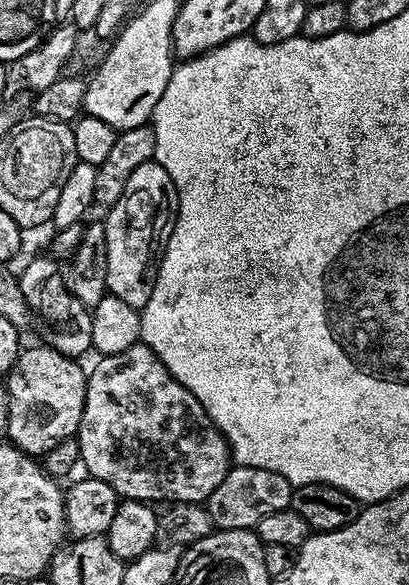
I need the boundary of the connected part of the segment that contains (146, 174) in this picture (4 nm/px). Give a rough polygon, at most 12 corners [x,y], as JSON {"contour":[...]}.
{"contour":[[140,163],[104,218],[107,294],[141,311],[178,218],[172,175]]}

